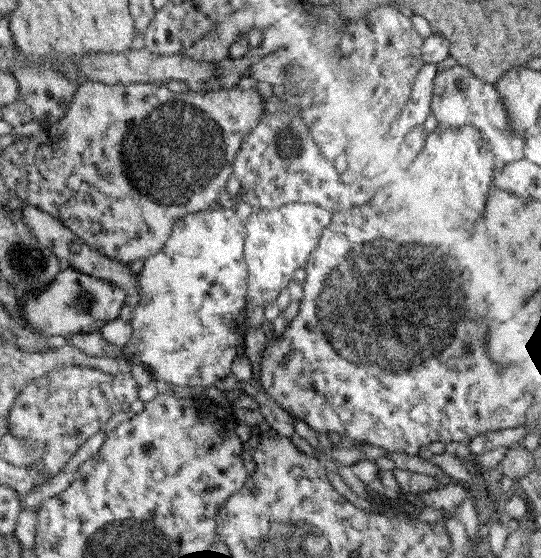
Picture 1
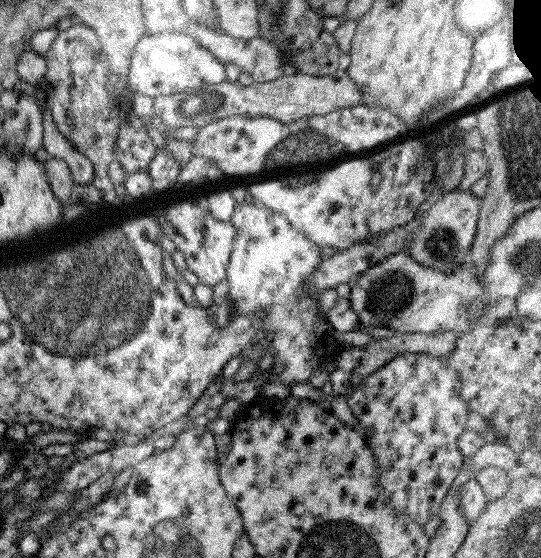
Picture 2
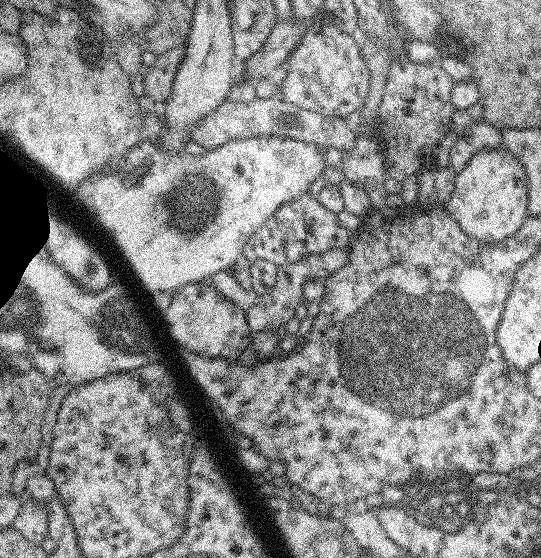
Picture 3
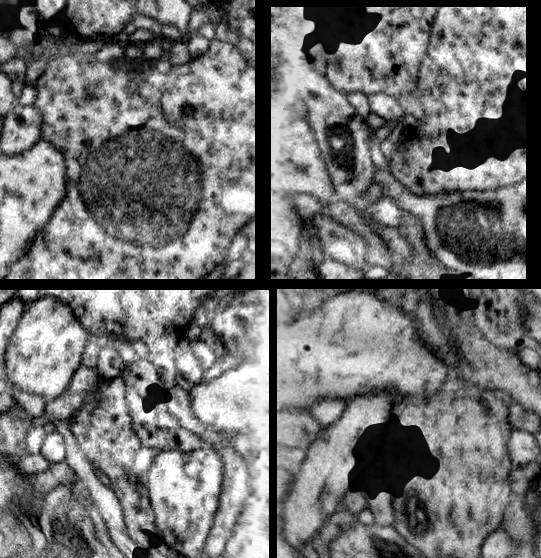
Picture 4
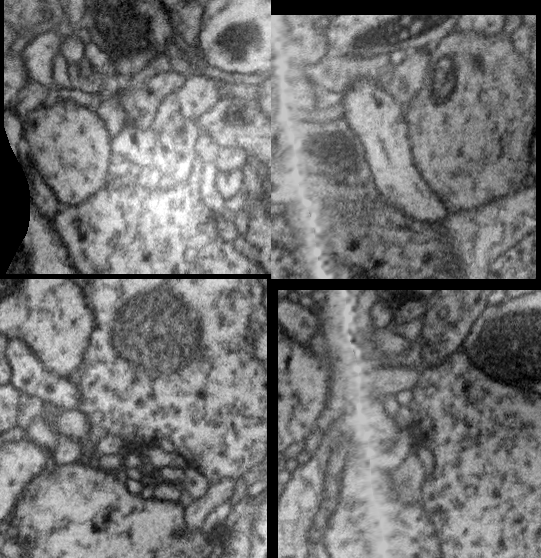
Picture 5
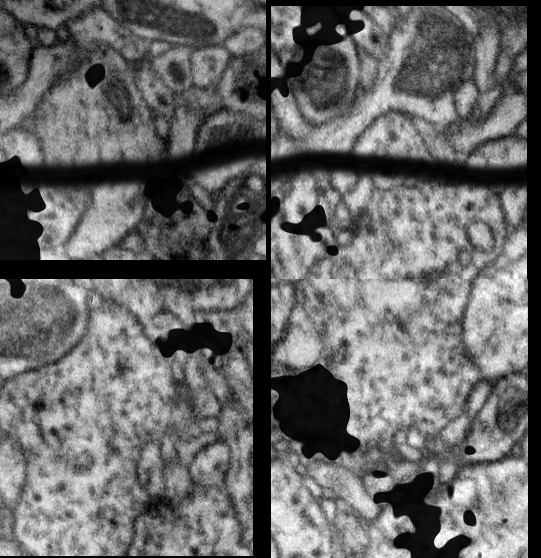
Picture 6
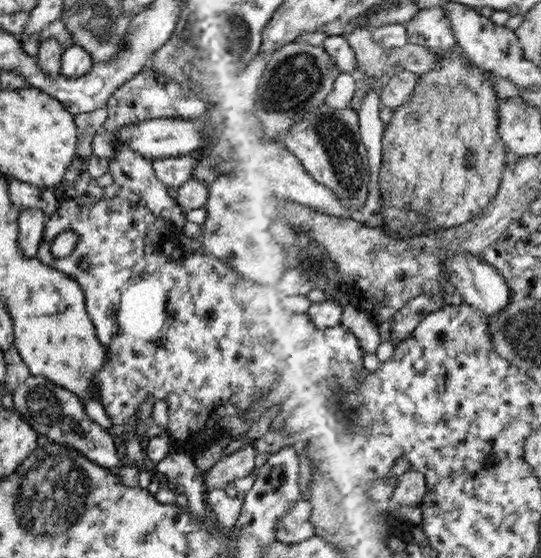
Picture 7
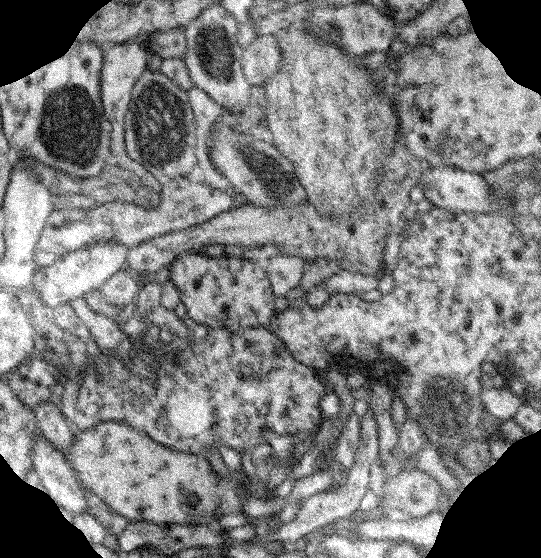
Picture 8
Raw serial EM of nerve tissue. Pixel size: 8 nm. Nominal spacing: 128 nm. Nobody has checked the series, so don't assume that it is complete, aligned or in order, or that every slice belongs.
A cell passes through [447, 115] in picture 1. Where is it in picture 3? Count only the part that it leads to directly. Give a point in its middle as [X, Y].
[481, 137]

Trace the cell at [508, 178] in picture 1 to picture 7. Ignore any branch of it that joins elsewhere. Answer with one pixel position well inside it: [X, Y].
[176, 326]

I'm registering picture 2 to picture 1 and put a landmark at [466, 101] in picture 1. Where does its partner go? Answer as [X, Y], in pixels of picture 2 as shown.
[3, 133]

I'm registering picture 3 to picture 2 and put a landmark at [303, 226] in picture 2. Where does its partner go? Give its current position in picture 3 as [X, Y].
[179, 288]

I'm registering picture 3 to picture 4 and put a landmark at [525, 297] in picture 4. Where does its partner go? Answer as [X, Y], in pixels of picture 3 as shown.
[80, 266]

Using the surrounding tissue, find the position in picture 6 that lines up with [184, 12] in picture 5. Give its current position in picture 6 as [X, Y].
[376, 45]

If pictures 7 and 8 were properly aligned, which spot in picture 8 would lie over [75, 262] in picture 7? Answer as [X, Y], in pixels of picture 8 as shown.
[99, 408]

